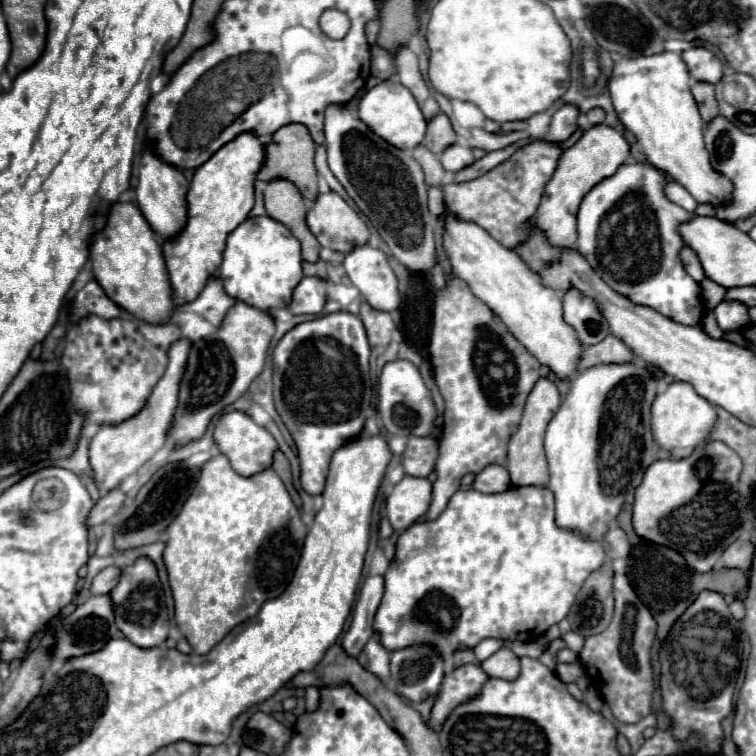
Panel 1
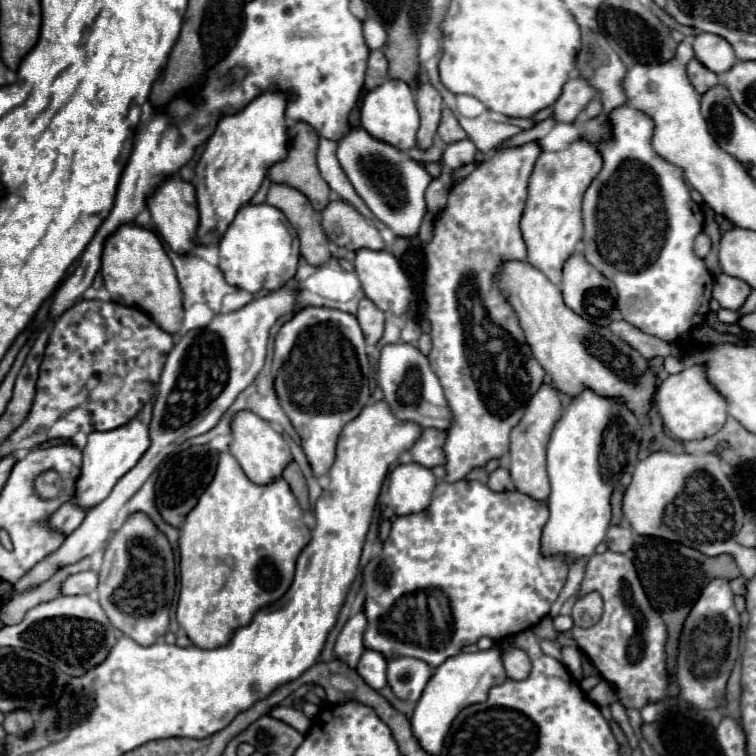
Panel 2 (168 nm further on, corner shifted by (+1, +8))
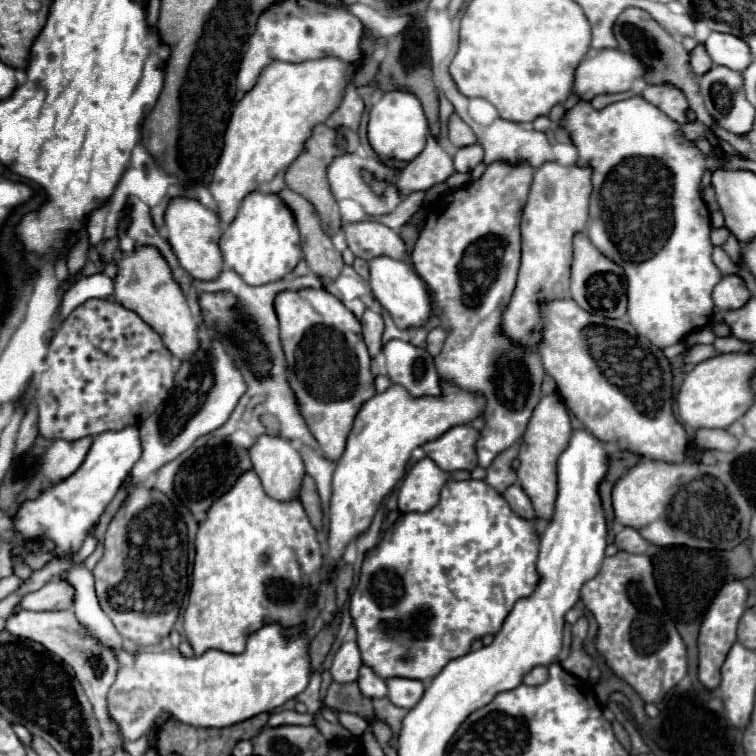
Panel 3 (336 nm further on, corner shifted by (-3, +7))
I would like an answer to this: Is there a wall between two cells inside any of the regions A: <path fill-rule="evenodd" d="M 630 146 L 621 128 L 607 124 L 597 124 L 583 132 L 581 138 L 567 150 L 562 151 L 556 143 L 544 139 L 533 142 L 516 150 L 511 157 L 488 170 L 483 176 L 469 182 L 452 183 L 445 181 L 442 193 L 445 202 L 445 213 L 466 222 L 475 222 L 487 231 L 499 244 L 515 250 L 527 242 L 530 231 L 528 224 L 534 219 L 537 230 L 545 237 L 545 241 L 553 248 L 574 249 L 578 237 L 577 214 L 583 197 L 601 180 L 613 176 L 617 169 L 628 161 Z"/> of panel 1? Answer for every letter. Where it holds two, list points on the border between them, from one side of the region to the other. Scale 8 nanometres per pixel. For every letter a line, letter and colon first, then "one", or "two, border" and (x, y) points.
A: two, border (562, 151), (552, 174), (544, 186), (534, 212), (534, 218)

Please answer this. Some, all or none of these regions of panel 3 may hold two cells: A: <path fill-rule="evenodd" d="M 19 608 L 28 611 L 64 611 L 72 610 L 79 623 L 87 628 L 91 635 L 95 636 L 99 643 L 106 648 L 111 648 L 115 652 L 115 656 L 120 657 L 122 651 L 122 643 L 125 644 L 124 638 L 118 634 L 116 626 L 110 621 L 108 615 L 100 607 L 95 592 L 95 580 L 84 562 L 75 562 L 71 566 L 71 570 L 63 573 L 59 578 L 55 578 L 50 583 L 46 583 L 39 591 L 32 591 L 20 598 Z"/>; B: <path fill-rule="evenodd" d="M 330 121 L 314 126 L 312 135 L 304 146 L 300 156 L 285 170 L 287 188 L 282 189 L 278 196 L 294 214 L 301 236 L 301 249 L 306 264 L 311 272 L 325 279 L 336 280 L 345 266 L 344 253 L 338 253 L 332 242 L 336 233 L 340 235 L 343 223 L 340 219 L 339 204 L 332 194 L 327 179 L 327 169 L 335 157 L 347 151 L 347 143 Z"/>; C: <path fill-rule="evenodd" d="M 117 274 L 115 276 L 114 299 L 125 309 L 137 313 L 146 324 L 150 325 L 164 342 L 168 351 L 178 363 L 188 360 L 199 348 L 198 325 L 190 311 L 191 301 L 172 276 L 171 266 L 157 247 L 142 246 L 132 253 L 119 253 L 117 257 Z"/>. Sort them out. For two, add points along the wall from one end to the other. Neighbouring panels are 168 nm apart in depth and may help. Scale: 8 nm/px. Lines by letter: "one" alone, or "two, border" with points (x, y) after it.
A: two, border (59, 577), (73, 588), (69, 609)
B: two, border (287, 188), (289, 187), (298, 192), (313, 207), (319, 216), (321, 228), (333, 239)
C: one

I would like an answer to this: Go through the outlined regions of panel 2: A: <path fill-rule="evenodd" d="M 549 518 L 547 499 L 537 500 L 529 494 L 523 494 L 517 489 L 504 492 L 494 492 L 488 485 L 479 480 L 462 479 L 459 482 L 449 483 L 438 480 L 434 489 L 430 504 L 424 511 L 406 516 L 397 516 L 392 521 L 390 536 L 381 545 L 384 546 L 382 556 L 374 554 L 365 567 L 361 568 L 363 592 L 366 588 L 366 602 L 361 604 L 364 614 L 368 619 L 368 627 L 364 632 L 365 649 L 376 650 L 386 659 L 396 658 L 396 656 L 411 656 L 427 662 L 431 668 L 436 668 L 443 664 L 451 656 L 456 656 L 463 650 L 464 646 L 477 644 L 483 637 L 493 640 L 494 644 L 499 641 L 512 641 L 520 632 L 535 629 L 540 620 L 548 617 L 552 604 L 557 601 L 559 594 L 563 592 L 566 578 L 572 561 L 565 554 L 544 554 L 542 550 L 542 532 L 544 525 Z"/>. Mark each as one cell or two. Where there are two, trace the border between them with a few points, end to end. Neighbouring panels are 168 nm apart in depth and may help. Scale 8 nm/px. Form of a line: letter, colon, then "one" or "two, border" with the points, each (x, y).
A: one

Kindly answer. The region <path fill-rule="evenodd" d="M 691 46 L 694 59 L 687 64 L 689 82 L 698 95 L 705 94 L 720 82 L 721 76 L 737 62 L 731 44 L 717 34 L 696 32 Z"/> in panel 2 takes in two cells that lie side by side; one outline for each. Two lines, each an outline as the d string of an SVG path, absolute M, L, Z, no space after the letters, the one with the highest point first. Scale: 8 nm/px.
M696 32L692 36L691 46L694 57L716 75L723 76L737 62L734 49L731 44L717 34Z
M696 58L690 60L690 63L687 64L687 72L689 82L692 83L698 95L705 94L710 88L718 85L721 78L715 72L707 70Z

